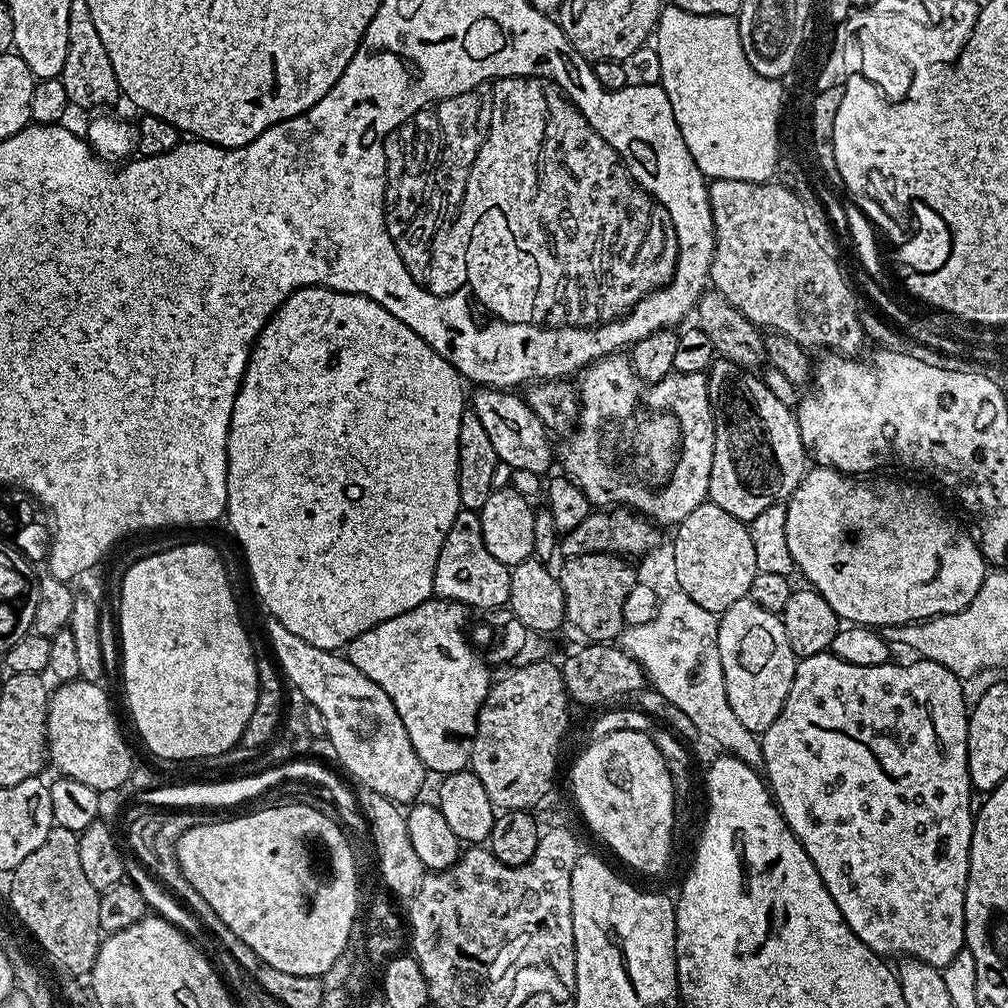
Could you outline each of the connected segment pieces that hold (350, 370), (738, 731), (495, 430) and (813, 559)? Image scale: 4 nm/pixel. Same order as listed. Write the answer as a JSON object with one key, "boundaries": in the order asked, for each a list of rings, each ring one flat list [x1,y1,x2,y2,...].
{"boundaries":[[[300,288,266,322,264,329,258,334,258,338,252,345,252,352,248,356,248,365,244,371,244,377,240,383,240,389,234,402,234,410,230,418,230,430,228,431,228,477,226,478,226,494,228,495,228,510,226,521,232,527,232,532,236,535,236,540,240,543,240,548,244,551,244,560,248,563,248,572,252,575,252,584,256,587,256,596,264,603,264,608,269,613,271,619,282,622,290,634,298,634,298,638,310,641,314,646,329,650,340,650,347,645,349,640,358,638,366,630,394,618,398,614,406,614,406,610,414,610,422,602,433,599,434,593,434,570,438,562,440,544,446,542,448,527,454,523,458,511,458,501,456,493,456,474,457,474,457,424,462,421,462,416,466,409,466,396,456,392,456,387,462,384,462,377,442,354,438,354,410,326,406,326,390,310,378,306,370,298,362,294,346,294,345,292,335,292,329,288]],[[672,590,668,597,665,595,661,599,654,618,645,624,625,627,618,637,618,644,644,669,647,683,694,722,701,737,721,744,727,755,736,756,751,768,759,769,764,755,757,733,746,730,746,726,738,722,726,698,722,658,718,658,719,625,717,613,702,610,702,606,685,592]],[[483,386,477,387,475,391,476,393,470,396,470,408,482,422,501,465,509,464,520,472,544,472,551,466,552,460,554,464,554,448,552,452,551,440,553,437,538,418,538,414,530,410,528,401,523,395,512,390]],[[812,466,805,471,800,485,794,489,786,501,786,543,789,546,795,567,805,576,807,583,815,588,826,602,835,610,841,621,852,626,899,626,901,624,915,624,932,619,933,616,945,616,961,612,972,601,974,594,982,586,986,575,986,561,980,552,980,545,974,539,973,533,960,528,956,520,948,517,948,512,924,488,915,488,912,484,899,484,896,480,880,480,871,484,871,479,857,478,851,474,835,472,833,468]]]}

